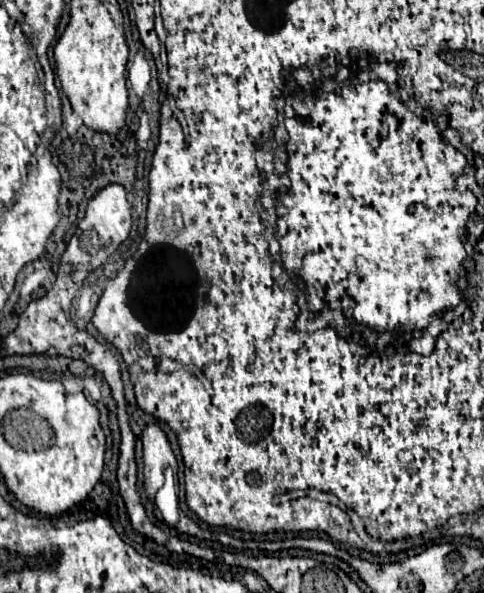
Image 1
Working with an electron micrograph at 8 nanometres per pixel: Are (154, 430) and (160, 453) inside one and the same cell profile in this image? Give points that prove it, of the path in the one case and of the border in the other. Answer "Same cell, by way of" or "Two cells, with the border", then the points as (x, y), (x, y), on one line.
Same cell, by way of (156, 443)

